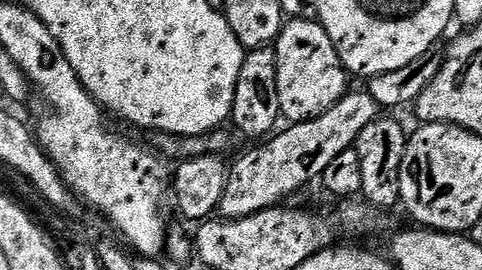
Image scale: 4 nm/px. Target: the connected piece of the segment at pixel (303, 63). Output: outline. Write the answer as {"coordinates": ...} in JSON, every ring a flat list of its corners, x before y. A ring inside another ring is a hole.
{"coordinates":[[289,18,276,38,278,61,278,105,289,124,316,119,326,113,350,90,350,76,340,65,334,41,316,19]]}

